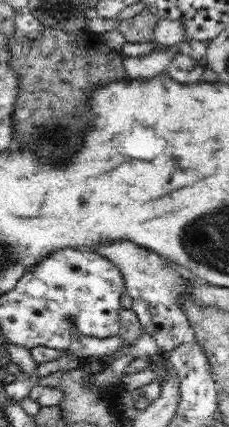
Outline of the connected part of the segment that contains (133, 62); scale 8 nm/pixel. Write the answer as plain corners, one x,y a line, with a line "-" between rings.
158,49
137,57
123,57
123,65
126,74
134,80
152,80
154,76
167,70
170,60
178,54
178,49

